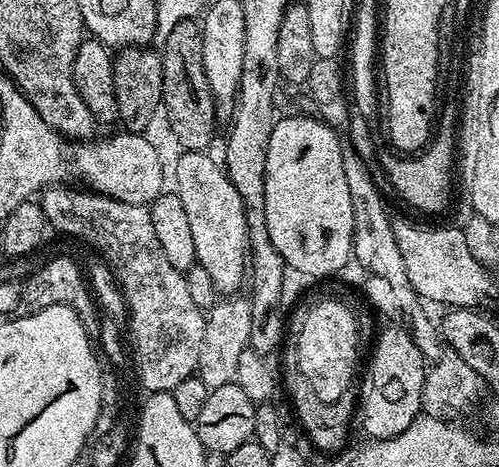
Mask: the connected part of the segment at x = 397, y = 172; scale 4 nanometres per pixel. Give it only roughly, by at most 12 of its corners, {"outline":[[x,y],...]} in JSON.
{"outline":[[456,125],[438,143],[396,154],[376,139],[375,159],[398,199],[443,212],[457,164]]}

